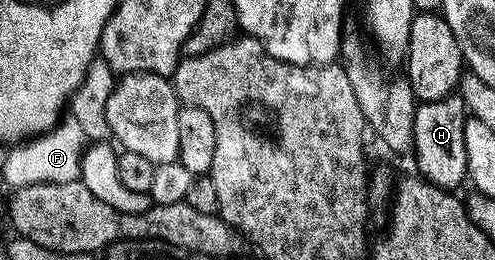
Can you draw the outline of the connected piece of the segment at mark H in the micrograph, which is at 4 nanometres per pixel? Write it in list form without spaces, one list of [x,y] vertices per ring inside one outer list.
[[[461,94],[446,95],[443,99],[419,103],[414,118],[414,149],[412,158],[418,162],[417,174],[427,183],[443,189],[458,189],[466,179],[464,125],[468,118],[466,100]]]

